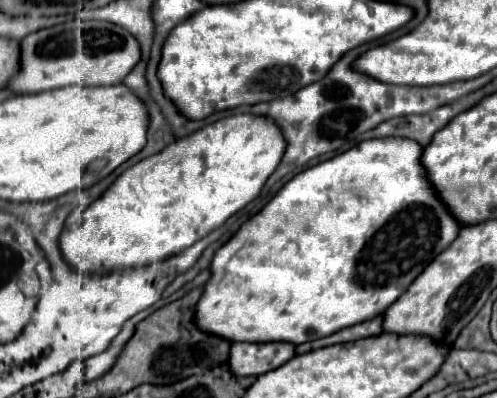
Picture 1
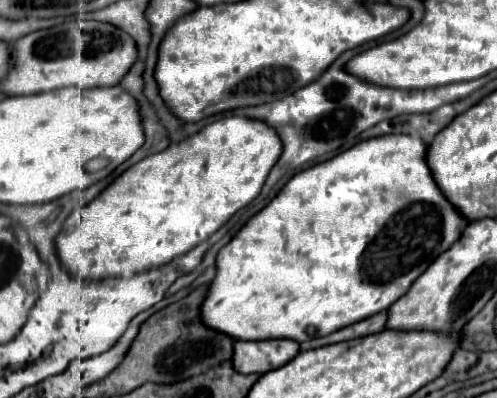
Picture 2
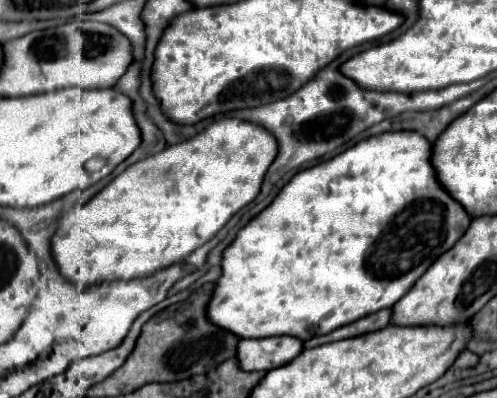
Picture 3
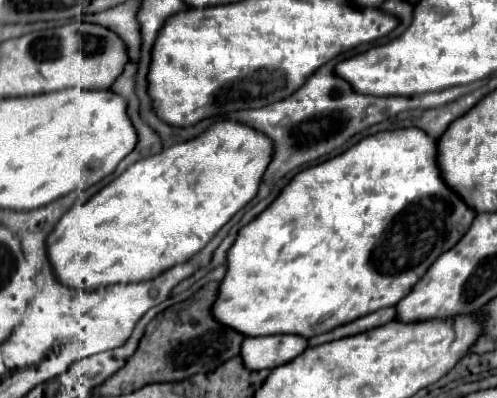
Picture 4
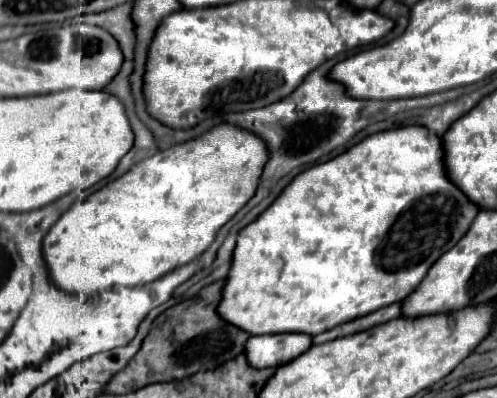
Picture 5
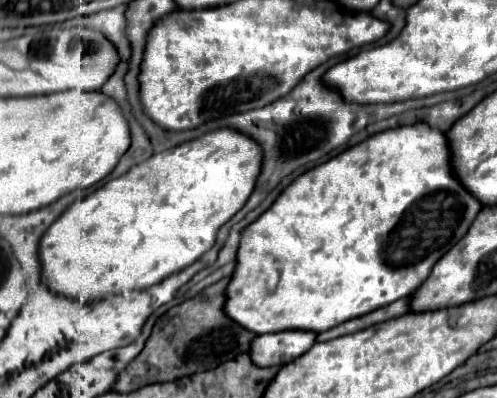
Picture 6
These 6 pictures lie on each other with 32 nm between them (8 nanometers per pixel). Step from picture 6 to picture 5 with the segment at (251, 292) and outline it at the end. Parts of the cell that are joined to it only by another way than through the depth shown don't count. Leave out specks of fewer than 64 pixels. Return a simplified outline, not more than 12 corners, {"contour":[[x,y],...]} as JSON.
{"contour":[[420,126],[300,172],[220,316],[316,336],[408,298],[480,208]]}

